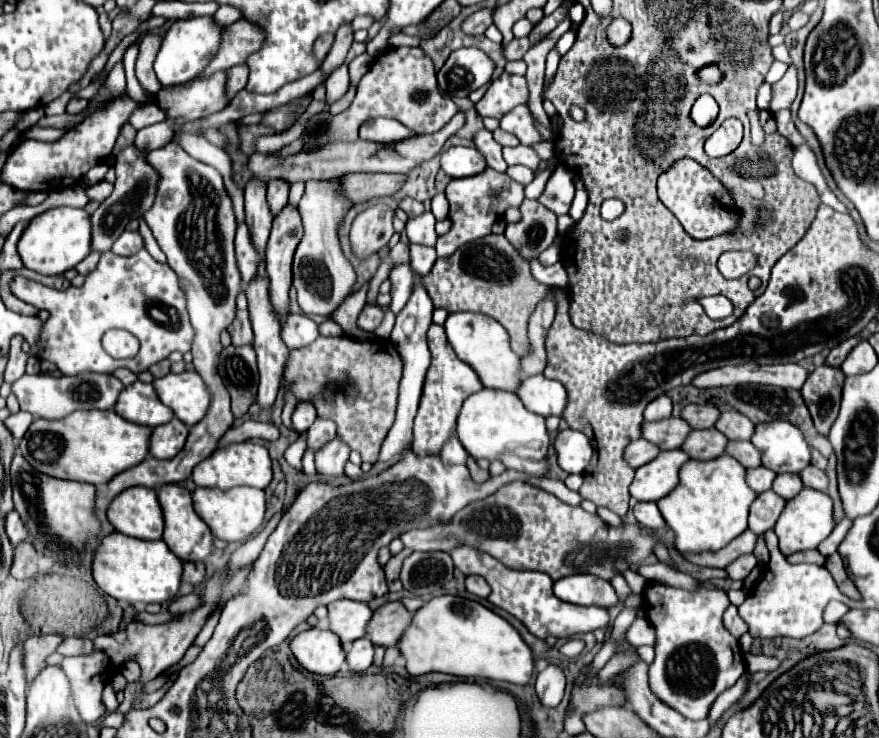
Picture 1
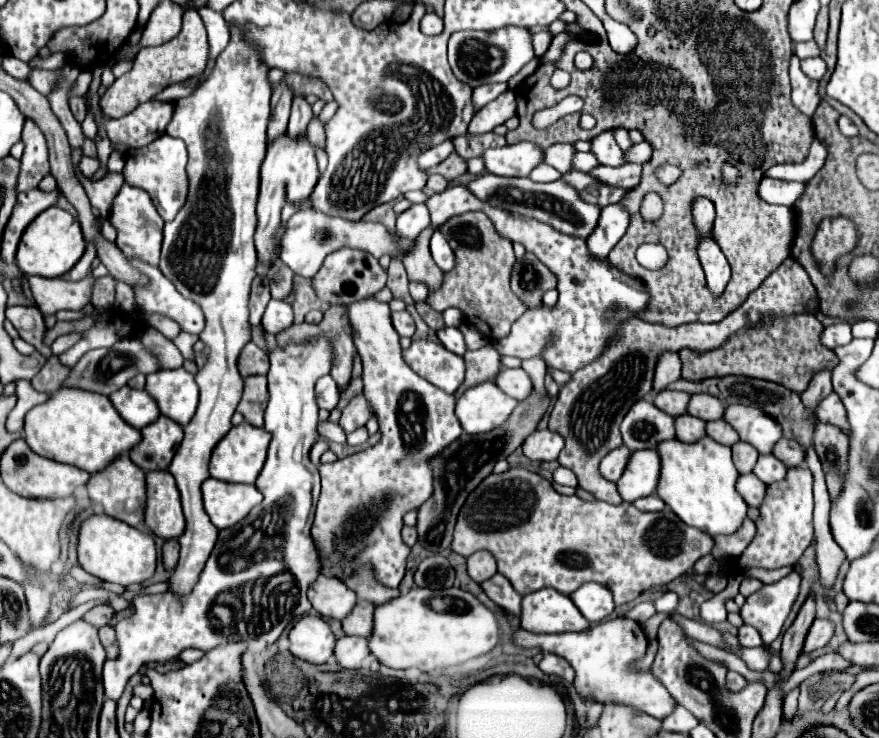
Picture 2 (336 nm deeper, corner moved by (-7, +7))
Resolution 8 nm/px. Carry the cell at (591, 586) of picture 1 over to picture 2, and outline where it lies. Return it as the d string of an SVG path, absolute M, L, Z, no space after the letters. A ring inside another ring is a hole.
M596 582L580 586L574 594L570 594L570 598L576 604L576 608L586 616L588 622L602 622L614 610L612 592Z

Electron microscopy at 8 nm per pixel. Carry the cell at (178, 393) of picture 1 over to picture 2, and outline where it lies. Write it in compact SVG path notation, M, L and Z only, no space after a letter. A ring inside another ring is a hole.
M184 368L148 374L144 390L156 400L160 414L182 426L192 420L198 406L198 384Z

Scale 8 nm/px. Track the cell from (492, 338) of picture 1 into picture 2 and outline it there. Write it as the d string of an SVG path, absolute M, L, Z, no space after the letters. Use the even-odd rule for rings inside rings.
M444 326L444 328L436 330L436 336L438 336L438 340L440 340L450 352L454 352L454 354L458 354L458 356L462 356L462 354L466 352L466 344L464 344L462 332L460 332L458 328L448 328L448 326Z

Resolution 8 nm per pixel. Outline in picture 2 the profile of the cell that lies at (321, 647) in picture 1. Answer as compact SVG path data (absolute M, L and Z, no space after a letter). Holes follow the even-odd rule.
M302 616L288 634L290 652L306 662L324 664L334 652L334 634L320 616Z

